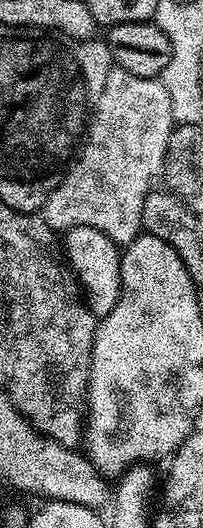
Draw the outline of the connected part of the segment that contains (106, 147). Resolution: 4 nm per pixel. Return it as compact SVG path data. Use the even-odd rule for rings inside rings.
M111 66L104 90L96 102L90 127L76 159L69 165L62 181L46 197L44 219L49 228L69 230L74 227L94 227L102 231L117 246L131 244L143 231L142 211L146 195L156 183L166 157L168 138L176 125L172 118L172 101L161 79L140 78L128 70Z

